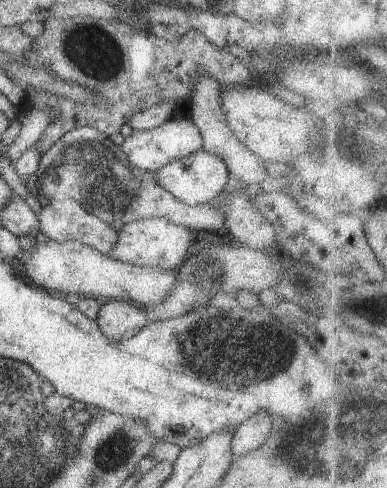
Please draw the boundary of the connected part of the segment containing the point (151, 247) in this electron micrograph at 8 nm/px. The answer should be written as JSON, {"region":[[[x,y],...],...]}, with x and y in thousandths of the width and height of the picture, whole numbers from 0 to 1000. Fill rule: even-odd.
{"region":[[[421,445],[382,447],[318,461],[305,475],[305,490],[274,523],[307,537],[362,547],[411,547],[424,555],[457,553],[483,527],[496,490],[494,471],[475,463],[447,459]]]}

